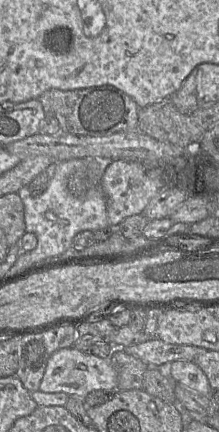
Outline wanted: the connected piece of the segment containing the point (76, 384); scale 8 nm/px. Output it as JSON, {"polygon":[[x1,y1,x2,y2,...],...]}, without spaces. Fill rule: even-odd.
{"polygon":[[64,348,54,352,47,361,39,390,44,393,63,392,68,396,85,398,93,391,116,391,117,372,109,359,103,359,76,348]]}

